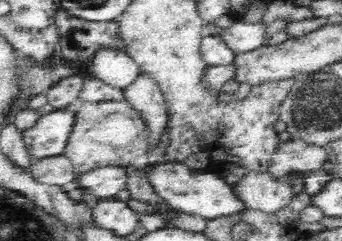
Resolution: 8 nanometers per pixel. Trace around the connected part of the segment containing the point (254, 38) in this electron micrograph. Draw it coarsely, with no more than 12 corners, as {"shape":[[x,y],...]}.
{"shape":[[236,17],[220,37],[236,54],[266,43],[262,22]]}

